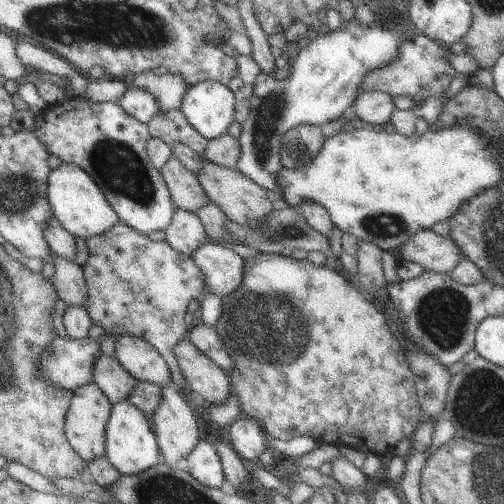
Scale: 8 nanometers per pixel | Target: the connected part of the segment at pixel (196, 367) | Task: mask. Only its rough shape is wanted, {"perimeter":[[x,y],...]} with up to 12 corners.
{"perimeter":[[190,340],[175,346],[190,389],[208,404],[232,393],[229,375]]}

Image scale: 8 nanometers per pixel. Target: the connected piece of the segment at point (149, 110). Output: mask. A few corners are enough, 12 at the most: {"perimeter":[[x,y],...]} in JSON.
{"perimeter":[[127,87],[118,103],[145,125],[160,113],[156,96]]}

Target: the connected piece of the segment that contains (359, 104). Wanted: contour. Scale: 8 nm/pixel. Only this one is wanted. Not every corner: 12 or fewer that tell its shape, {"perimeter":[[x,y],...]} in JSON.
{"perimeter":[[363,91],[353,105],[368,128],[386,126],[396,110],[393,96]]}

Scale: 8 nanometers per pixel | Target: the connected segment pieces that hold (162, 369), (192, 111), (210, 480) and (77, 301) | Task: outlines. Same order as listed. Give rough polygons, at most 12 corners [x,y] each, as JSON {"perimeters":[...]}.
{"perimeters":[[[124,335],[115,357],[138,381],[171,382],[166,360],[144,338]],[[228,85],[189,86],[180,109],[204,138],[227,132],[237,101]],[[208,435],[182,467],[208,488],[225,485],[222,460]],[[51,256],[51,281],[67,307],[83,306],[88,294],[83,268]]]}

